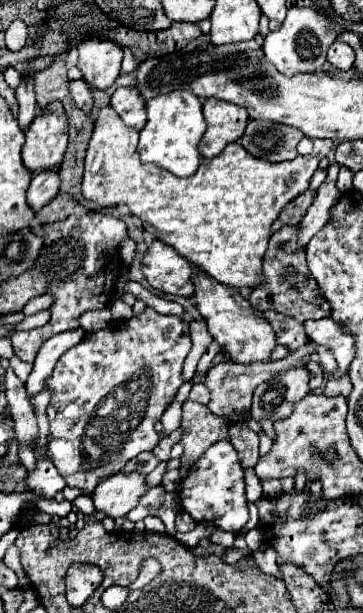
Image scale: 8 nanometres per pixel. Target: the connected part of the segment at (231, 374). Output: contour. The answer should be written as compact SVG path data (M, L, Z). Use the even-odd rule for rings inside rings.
M308 341L304 347L292 351L288 357L284 359L278 359L278 361L270 361L270 363L253 363L252 365L240 365L232 363L232 361L224 361L224 363L218 363L218 365L212 365L208 371L206 371L206 377L204 377L204 385L210 389L210 409L216 411L218 415L236 415L240 411L248 411L250 409L250 399L252 399L252 393L254 389L276 377L280 371L286 371L290 367L296 367L304 361L310 359L312 353L316 353L316 343L314 341Z

